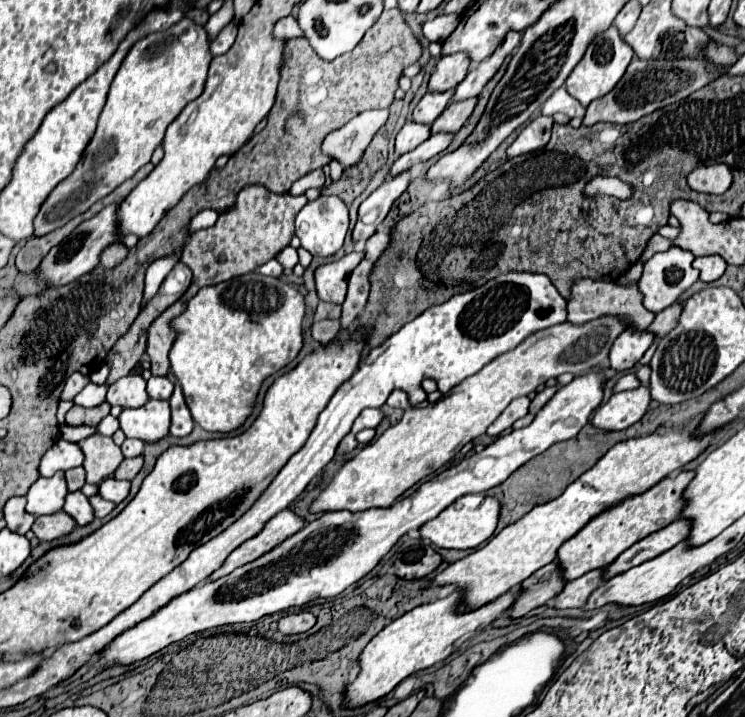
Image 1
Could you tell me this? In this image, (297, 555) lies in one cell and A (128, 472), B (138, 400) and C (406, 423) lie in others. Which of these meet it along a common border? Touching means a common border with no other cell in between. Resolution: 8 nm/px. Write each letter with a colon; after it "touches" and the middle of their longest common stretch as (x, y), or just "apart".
A: apart
B: apart
C: touches (359, 511)

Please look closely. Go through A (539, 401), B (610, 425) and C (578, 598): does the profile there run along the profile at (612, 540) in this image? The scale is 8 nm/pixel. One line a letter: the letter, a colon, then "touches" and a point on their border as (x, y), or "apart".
A: apart
B: apart
C: touches (584, 573)

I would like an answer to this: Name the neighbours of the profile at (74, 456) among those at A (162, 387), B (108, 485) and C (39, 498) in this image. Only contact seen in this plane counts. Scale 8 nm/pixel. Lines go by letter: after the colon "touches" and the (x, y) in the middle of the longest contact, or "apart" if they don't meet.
A: apart
B: apart
C: touches (52, 475)

